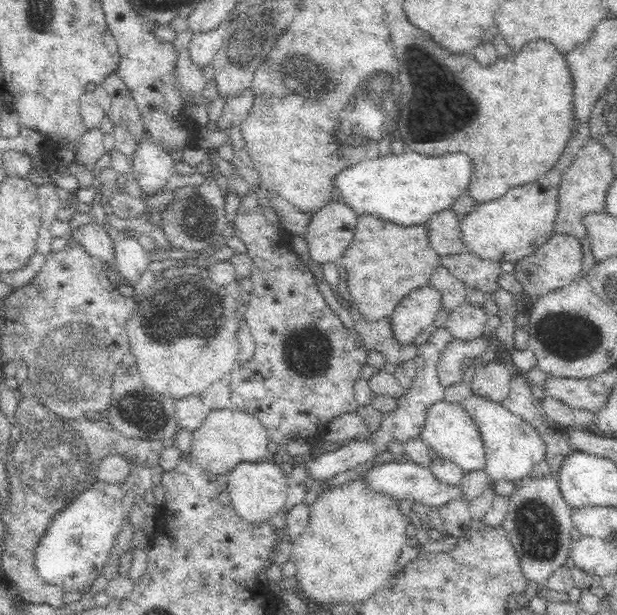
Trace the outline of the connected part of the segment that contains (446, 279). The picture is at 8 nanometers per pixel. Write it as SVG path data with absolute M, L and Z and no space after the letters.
M439 263L433 270L430 282L443 293L443 308L453 310L465 301L469 288L463 279L459 279L445 263Z

